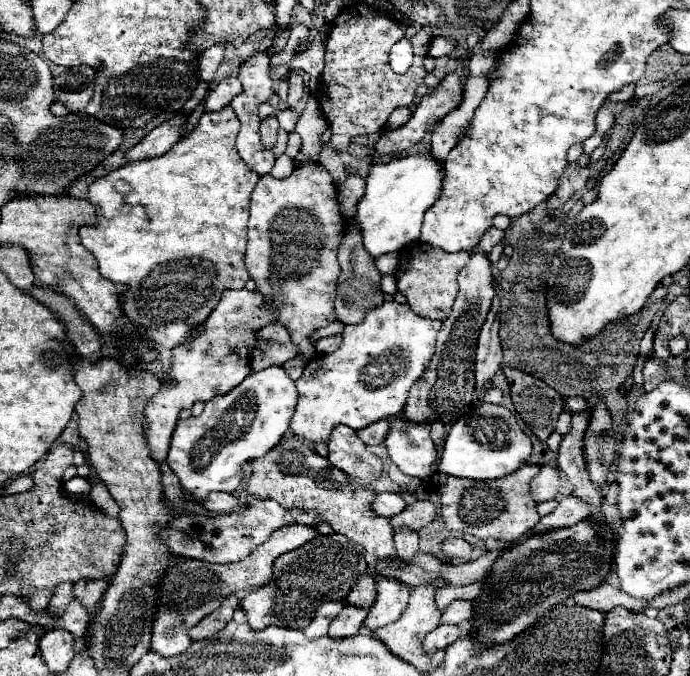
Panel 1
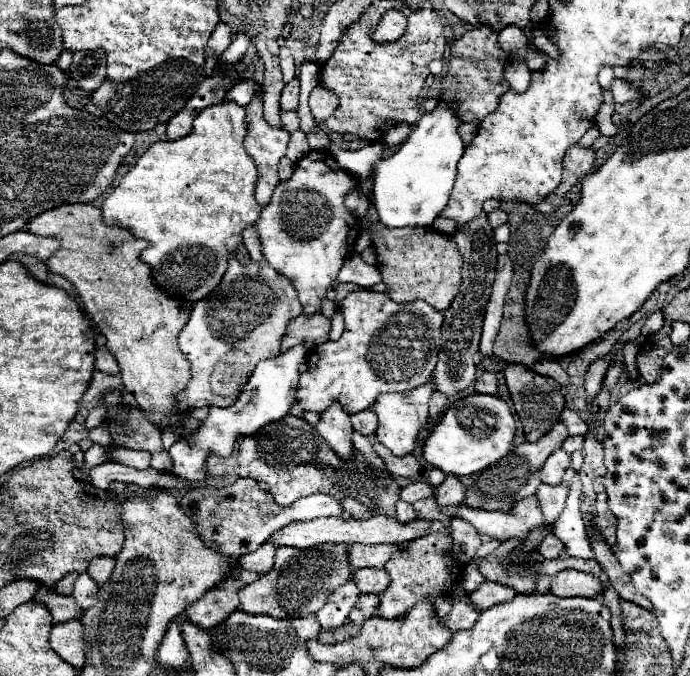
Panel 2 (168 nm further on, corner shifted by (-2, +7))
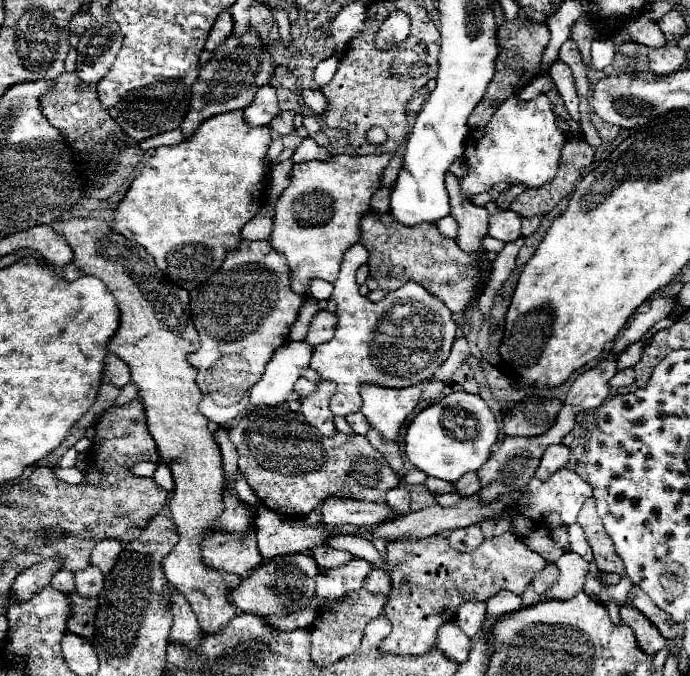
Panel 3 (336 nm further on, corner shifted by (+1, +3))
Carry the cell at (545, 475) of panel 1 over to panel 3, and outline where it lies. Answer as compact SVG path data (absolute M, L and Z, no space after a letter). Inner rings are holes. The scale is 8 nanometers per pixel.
M550 445L542 457L542 463L536 471L536 477L540 481L546 481L548 477L552 477L558 469L566 467L570 461L570 449L566 445Z

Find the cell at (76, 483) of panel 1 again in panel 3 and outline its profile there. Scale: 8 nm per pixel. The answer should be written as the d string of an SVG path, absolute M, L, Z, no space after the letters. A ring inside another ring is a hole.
M136 463L134 467L130 467L130 473L138 475L138 477L152 477L156 471L156 463Z

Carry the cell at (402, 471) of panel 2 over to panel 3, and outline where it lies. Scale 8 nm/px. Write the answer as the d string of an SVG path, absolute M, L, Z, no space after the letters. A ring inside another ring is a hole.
M374 429L368 431L366 439L368 439L368 441L370 441L370 443L384 455L384 459L388 461L388 465L390 465L396 473L402 473L402 469L404 469L404 459L402 459L402 451L400 451L398 443L382 441L382 437L380 437Z

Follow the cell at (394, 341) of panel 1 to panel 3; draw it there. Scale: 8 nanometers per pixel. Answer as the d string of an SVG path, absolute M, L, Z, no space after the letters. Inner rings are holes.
M356 243L344 253L340 275L334 281L332 299L336 301L336 335L332 341L314 347L310 369L320 375L320 381L330 379L336 383L338 393L330 401L334 415L346 417L360 409L360 385L376 383L384 387L410 387L418 385L434 375L434 371L450 355L456 323L452 313L430 295L418 283L406 283L404 287L388 293L382 301L372 303L360 295L356 283L356 269L360 261L366 261L366 249Z

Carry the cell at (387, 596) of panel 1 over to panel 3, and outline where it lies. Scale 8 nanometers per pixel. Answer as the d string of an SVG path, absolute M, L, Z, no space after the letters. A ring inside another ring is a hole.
M512 533L488 539L472 553L452 549L448 539L442 535L432 535L420 541L390 541L386 545L386 559L368 539L360 535L336 537L330 539L330 545L372 561L372 567L380 567L390 575L392 591L382 613L392 623L392 643L410 645L410 653L404 655L428 653L436 645L436 629L444 621L454 619L462 601L486 601L500 589L522 595L532 583L534 573L546 565L546 559L530 551L526 543Z

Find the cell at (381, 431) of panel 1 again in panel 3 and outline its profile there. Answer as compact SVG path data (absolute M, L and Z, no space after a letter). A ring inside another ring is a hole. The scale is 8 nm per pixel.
M358 411L358 413L348 415L348 417L346 417L346 421L350 423L350 427L352 427L358 435L366 435L366 433L368 433L368 429L370 429L370 425L368 425L366 417L364 417L360 411Z

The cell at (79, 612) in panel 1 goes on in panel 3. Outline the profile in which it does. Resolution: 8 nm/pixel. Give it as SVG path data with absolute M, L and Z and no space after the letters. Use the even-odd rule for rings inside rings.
M96 567L76 573L76 593L82 597L96 597L104 585L104 575Z

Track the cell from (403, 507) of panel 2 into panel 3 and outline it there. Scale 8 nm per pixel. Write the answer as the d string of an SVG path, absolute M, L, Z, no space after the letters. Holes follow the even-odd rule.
M396 487L386 493L388 505L396 509L396 513L408 513L410 511L410 493L404 487Z

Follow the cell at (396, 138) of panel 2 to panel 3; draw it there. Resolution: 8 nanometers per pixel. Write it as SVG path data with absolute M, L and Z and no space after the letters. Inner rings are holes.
M392 153L354 155L354 157L334 155L326 161L294 163L290 185L284 189L284 193L280 195L280 199L276 203L276 211L274 211L274 219L272 219L274 225L272 225L272 233L270 233L270 239L268 239L272 249L276 249L278 253L284 253L286 259L288 259L292 291L296 291L298 295L308 295L310 281L316 279L316 277L324 279L324 281L330 281L330 283L336 281L344 251L350 245L358 243L358 237L360 237L358 221L362 219L364 213L368 213L370 197L378 189L380 175L382 175L384 167L388 165L390 157L392 157Z

